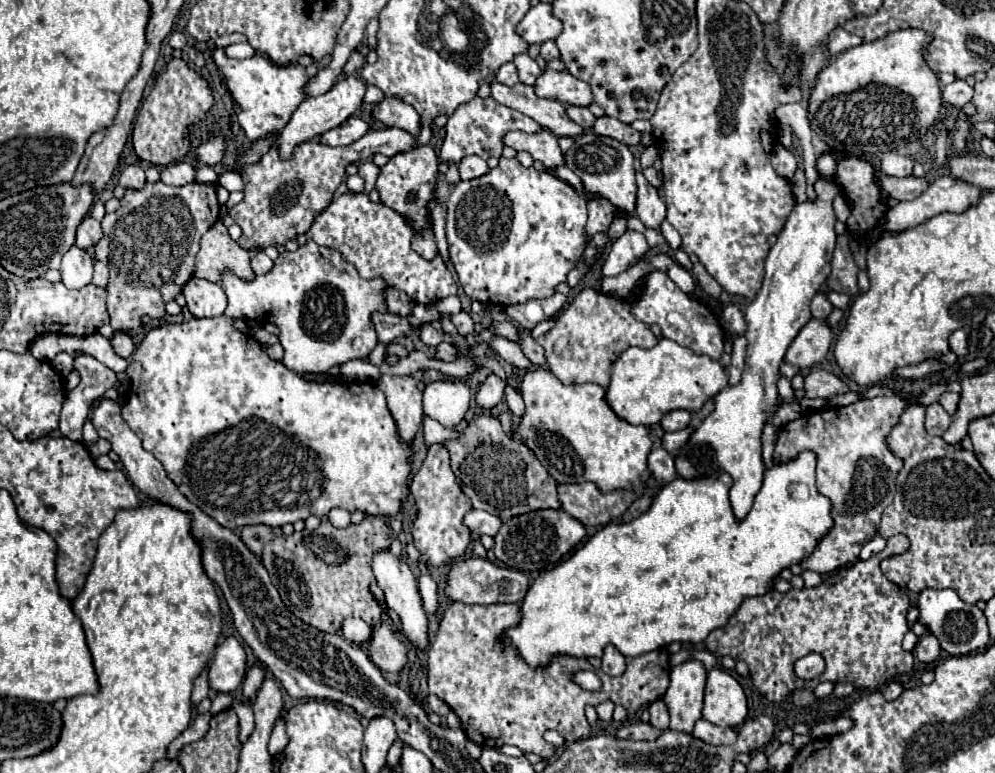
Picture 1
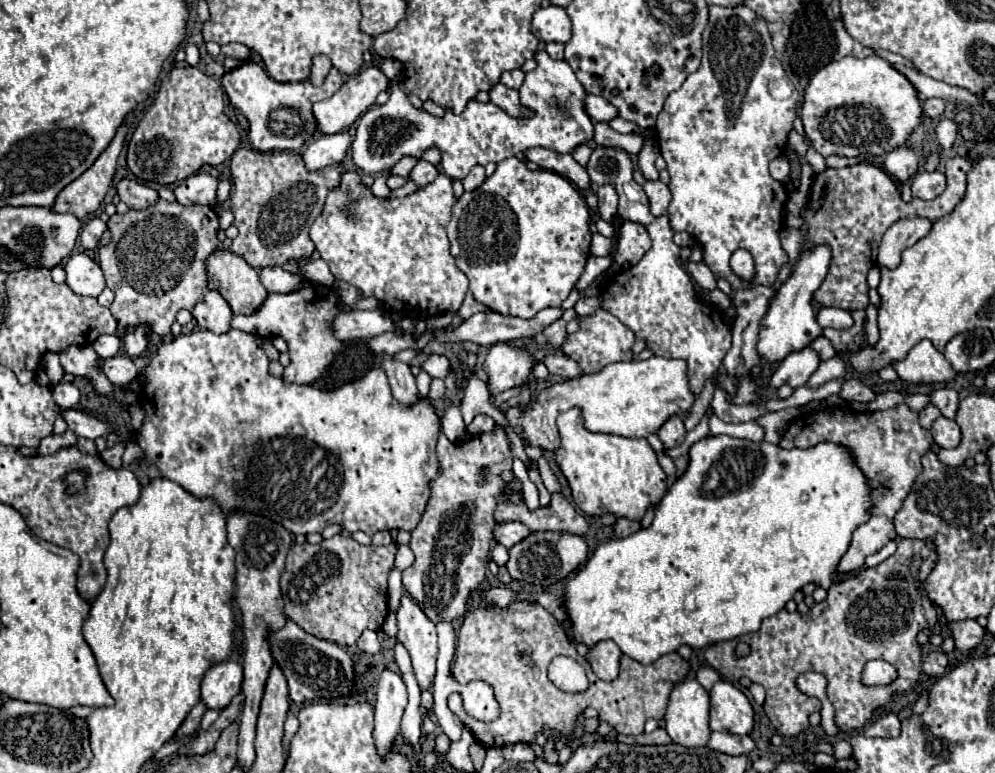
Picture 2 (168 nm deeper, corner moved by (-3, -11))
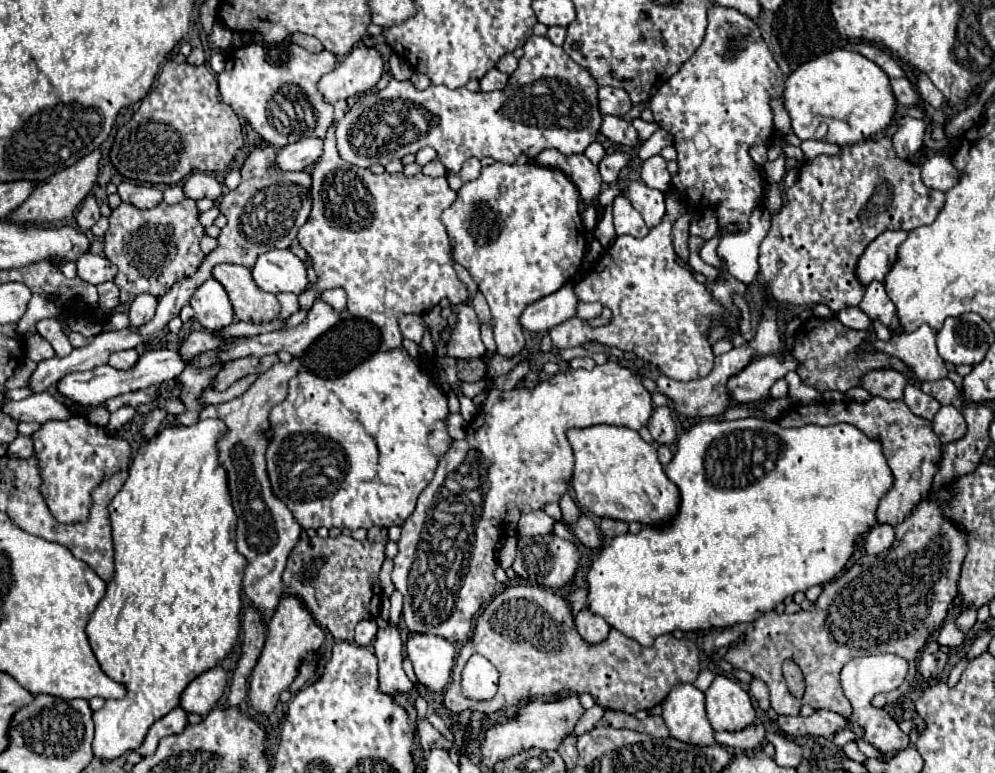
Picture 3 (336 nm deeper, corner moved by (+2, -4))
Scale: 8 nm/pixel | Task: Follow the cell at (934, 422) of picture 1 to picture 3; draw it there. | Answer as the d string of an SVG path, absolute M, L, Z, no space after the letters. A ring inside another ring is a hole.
M945 405L933 419L933 431L943 445L961 439L967 433L967 423L955 405Z

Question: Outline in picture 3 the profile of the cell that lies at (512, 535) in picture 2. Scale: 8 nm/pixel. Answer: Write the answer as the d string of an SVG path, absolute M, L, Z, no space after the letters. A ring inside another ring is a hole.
M531 511L519 519L519 535L551 535L553 519L545 511Z

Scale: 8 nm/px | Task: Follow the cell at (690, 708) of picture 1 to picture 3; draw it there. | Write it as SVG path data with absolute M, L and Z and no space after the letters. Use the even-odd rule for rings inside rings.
M677 685L661 707L671 737L699 747L715 743L715 731L705 715L705 695L697 687Z

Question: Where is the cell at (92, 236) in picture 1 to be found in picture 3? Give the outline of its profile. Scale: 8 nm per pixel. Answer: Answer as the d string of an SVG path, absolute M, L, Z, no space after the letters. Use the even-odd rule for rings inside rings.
M87 195L83 199L79 211L77 211L77 217L75 217L77 223L79 223L79 227L83 231L89 231L99 221L99 217L101 215L99 215L99 203L97 203L97 199L93 195Z

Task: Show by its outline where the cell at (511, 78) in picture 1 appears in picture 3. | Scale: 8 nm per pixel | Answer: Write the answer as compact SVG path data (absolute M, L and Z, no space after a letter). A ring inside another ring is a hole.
M511 53L503 55L503 57L499 59L499 63L497 63L497 69L503 71L503 73L507 73L507 75L511 75L511 73L517 69L517 59L515 59Z

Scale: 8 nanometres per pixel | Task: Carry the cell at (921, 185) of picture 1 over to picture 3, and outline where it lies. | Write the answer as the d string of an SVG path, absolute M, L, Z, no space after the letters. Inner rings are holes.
M933 155L923 163L921 179L931 189L947 191L959 183L959 177L961 177L961 173L943 155Z

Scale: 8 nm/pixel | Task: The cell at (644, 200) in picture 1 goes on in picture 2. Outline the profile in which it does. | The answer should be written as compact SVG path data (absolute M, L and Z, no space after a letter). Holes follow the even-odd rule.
M660 180L658 182L646 182L644 184L644 192L650 200L650 212L658 218L666 212L668 208L668 202L670 202L670 192L668 192L668 186L662 184Z

